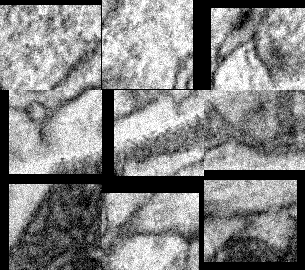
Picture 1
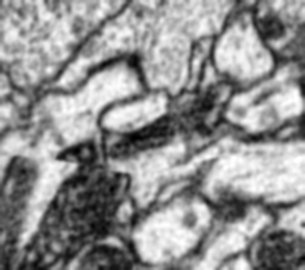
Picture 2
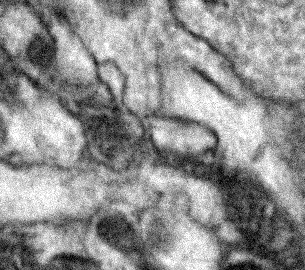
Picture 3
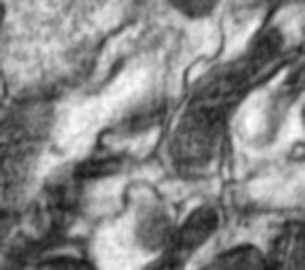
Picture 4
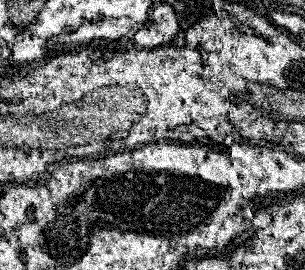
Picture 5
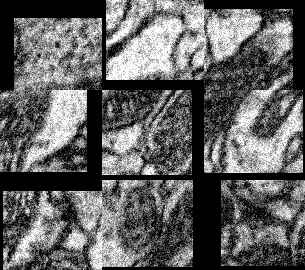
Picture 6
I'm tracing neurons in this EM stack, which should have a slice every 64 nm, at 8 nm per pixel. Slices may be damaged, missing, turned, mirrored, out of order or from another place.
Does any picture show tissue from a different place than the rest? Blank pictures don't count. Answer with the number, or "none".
5

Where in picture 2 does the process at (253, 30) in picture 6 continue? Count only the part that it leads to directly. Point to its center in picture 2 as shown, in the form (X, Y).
(239, 53)

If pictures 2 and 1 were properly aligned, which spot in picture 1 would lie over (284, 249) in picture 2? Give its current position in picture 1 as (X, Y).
(250, 255)

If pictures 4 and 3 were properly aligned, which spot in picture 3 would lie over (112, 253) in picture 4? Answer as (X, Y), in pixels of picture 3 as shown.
(203, 256)

